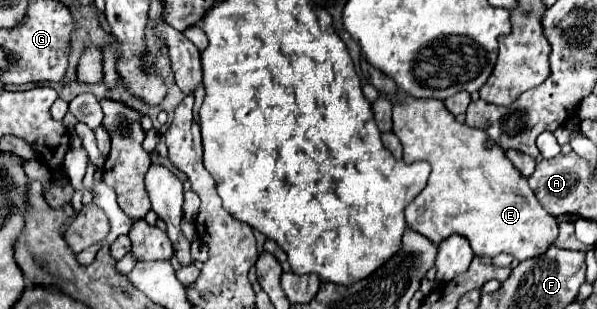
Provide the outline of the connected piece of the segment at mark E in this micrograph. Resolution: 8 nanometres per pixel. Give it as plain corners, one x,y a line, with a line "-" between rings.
405,96
403,102
393,106
393,132
403,144
403,160
427,160
431,164
431,176
427,186
415,196
415,200
405,208
405,218
411,230
419,230
433,244
439,244
451,234
463,234
477,256
497,256
499,252
513,254
517,262
539,256
557,238
557,220
543,210
527,178
507,160
505,150
493,142
481,128
471,128
455,120
447,112
443,100
433,98
413,98

